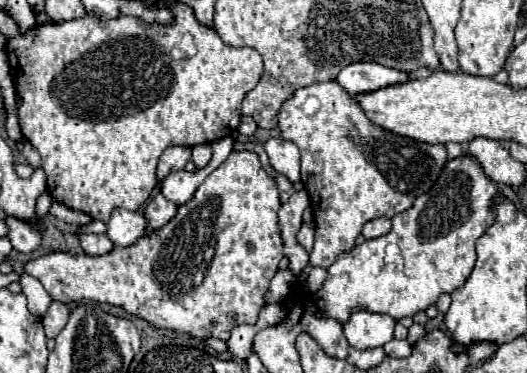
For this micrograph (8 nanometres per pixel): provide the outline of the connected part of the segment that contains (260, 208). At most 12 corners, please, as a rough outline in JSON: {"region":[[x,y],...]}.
{"region":[[232,150],[176,216],[26,272],[52,300],[228,340],[282,260],[280,196]]}

